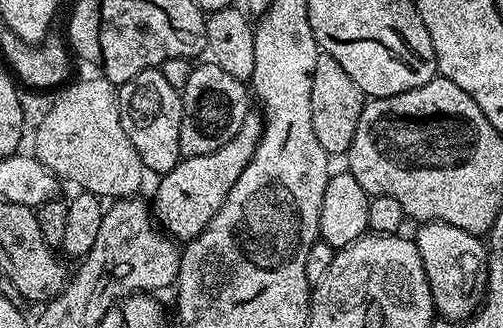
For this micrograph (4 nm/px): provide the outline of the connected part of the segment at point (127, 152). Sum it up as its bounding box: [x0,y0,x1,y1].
[34,76,145,200]

